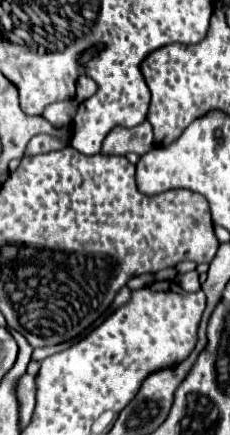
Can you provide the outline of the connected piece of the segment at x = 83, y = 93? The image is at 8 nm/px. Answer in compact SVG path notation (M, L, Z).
M81 75L79 81L77 81L77 95L75 95L75 99L81 103L81 101L89 99L95 93L97 93L97 83L91 81L87 75Z

